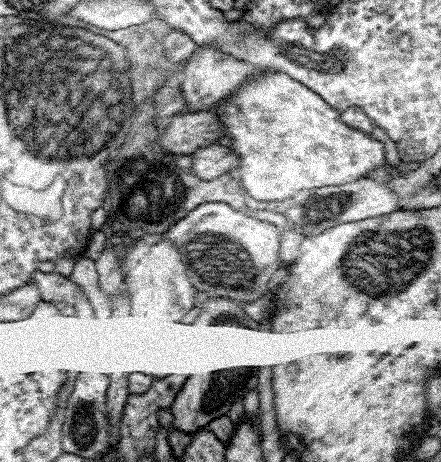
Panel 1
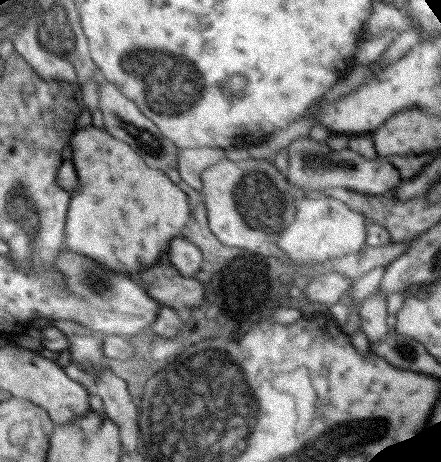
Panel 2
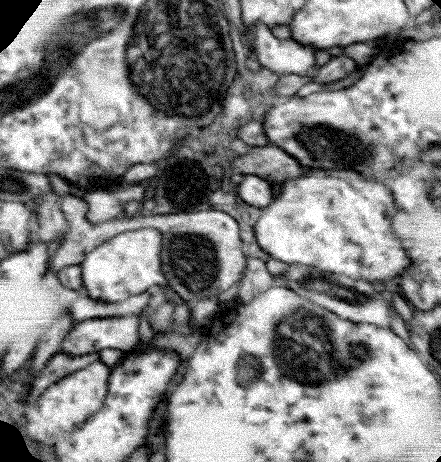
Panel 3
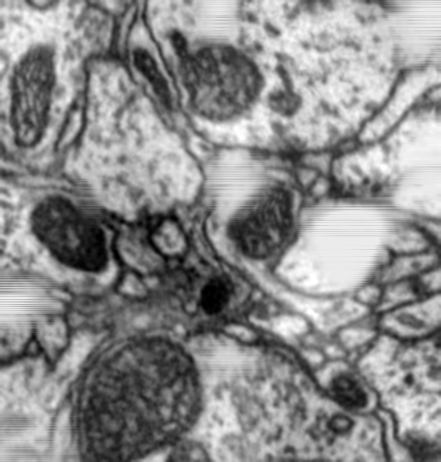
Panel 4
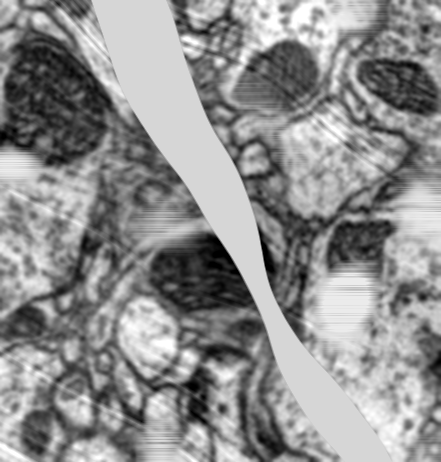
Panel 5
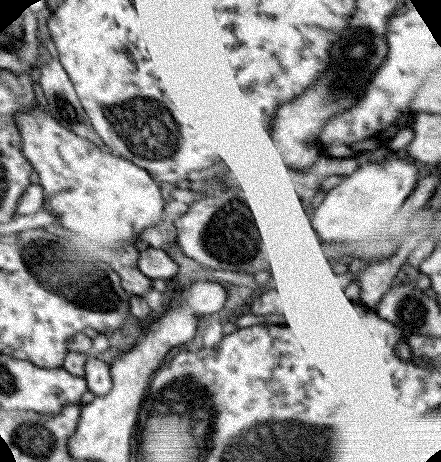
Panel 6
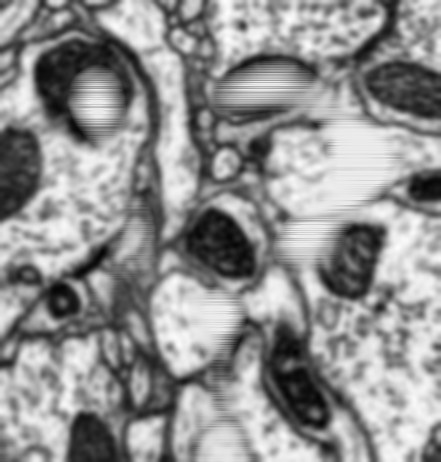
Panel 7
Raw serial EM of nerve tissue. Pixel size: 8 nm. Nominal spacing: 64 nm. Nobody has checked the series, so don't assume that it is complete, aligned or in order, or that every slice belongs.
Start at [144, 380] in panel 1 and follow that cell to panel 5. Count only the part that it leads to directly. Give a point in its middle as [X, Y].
[104, 359]

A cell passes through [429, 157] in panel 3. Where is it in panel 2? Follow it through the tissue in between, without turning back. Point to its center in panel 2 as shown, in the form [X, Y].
[0, 246]

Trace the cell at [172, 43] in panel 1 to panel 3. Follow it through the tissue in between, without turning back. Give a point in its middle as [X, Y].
[289, 85]

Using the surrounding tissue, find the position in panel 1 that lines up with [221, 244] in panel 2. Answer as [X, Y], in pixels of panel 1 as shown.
[200, 197]

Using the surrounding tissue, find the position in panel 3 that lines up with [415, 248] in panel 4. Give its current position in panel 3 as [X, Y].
[65, 343]

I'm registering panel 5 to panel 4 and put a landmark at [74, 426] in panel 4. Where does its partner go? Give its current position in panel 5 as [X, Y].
[61, 48]

